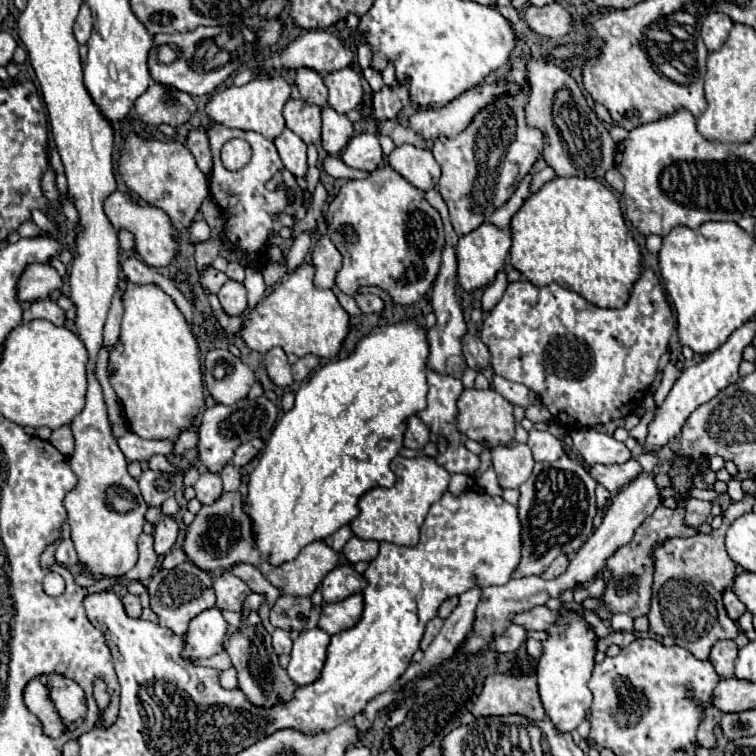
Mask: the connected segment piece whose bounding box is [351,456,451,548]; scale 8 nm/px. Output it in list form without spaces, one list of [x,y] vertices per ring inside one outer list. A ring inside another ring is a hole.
[[[397,456],[391,462],[391,470],[397,476],[393,488],[373,488],[359,500],[359,516],[351,522],[351,530],[357,538],[363,540],[377,540],[377,542],[391,542],[399,546],[415,546],[419,542],[419,528],[431,508],[449,486],[451,474],[443,470],[431,456],[421,458],[403,458]]]

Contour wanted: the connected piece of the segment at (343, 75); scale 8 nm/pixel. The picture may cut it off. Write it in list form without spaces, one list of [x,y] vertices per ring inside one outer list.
[[[341,68],[329,72],[325,76],[325,86],[329,88],[327,104],[341,114],[347,114],[349,110],[363,104],[365,92],[363,92],[361,76],[353,68]]]

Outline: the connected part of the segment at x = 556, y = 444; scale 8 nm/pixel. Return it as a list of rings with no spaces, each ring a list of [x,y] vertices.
[[[531,430],[527,444],[529,444],[531,452],[533,452],[535,462],[555,462],[565,454],[561,442],[551,432]]]

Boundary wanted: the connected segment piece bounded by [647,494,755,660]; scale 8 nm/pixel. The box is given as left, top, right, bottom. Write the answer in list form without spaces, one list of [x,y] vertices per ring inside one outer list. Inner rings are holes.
[[[745,494],[743,500],[739,502],[731,502],[725,512],[723,512],[723,524],[719,530],[713,530],[709,536],[707,534],[697,534],[691,538],[671,538],[659,546],[655,546],[655,578],[653,578],[653,604],[651,604],[651,612],[647,614],[649,618],[649,630],[657,636],[673,636],[677,646],[683,646],[685,650],[689,650],[695,658],[699,660],[707,660],[711,646],[719,640],[725,638],[735,638],[739,628],[737,624],[727,616],[725,606],[723,606],[723,590],[727,586],[733,584],[735,578],[735,562],[729,558],[727,550],[725,550],[725,532],[729,530],[729,526],[743,514],[751,512],[755,504],[753,494]]]

